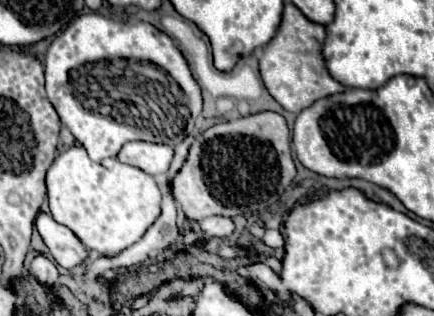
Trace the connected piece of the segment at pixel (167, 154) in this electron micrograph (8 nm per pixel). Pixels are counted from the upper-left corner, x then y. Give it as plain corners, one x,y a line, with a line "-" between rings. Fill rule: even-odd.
129,142
121,148
119,160
123,164
141,168
151,176
165,174
173,158
173,148
167,144
149,144
149,142

